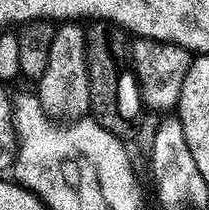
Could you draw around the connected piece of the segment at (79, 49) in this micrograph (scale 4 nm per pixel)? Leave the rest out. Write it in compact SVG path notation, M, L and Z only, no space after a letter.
M61 23L54 28L47 63L35 81L35 96L46 116L56 123L82 120L91 109L89 100L94 88L89 84L85 58L85 29L79 26L77 23Z

